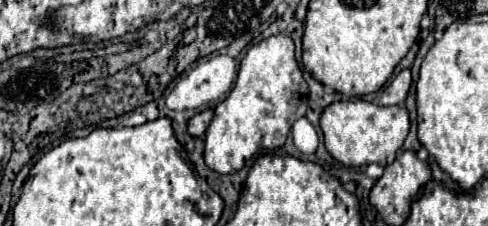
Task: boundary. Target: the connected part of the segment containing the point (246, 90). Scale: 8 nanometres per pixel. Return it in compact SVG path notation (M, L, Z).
M272 35L262 39L258 45L252 45L240 61L238 79L230 95L214 107L214 117L204 133L204 161L216 173L236 173L244 163L256 155L258 149L276 149L282 147L292 123L306 115L308 85L302 77L302 71L294 59L294 43L286 35Z

